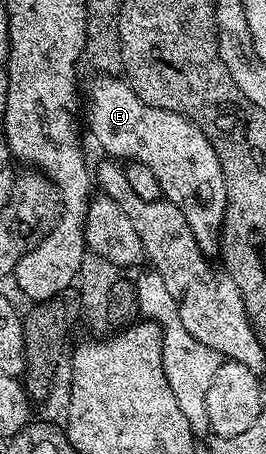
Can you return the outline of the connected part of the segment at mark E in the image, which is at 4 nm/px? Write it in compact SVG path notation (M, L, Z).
M100 74L95 78L88 92L92 99L88 108L88 128L101 150L120 162L137 160L142 166L150 166L158 177L161 197L182 210L182 218L186 218L186 226L190 226L204 255L215 257L214 254L221 251L226 178L210 138L206 138L204 131L188 116L144 104L127 79L116 74Z

